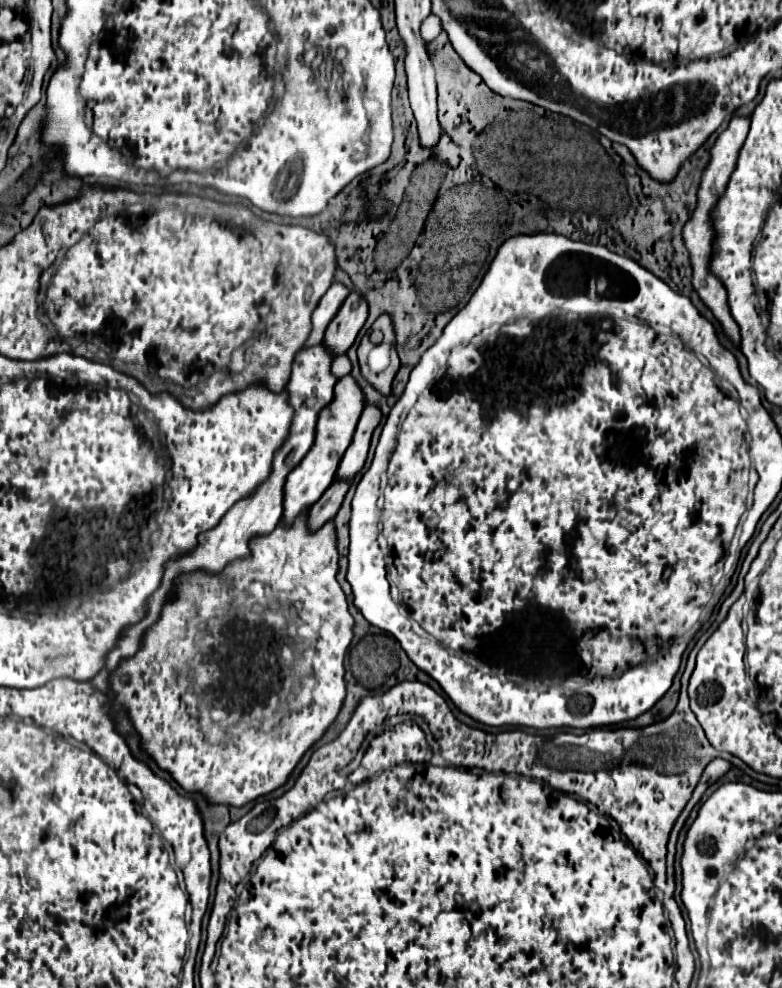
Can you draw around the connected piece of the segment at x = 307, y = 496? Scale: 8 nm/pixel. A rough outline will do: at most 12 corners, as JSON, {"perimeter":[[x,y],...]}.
{"perimeter":[[350,374],[318,416],[308,456],[288,474],[290,524],[332,484],[362,410]]}

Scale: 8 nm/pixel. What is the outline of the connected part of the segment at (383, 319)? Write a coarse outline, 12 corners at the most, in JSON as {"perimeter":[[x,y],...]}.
{"perimeter":[[382,314],[372,330],[384,334],[384,342],[394,340],[394,328],[388,314]]}

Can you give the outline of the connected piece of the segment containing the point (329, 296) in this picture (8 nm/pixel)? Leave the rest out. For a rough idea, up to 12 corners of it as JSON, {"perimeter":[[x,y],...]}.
{"perimeter":[[342,282],[322,296],[312,314],[312,332],[306,346],[324,340],[328,324],[350,290]]}

